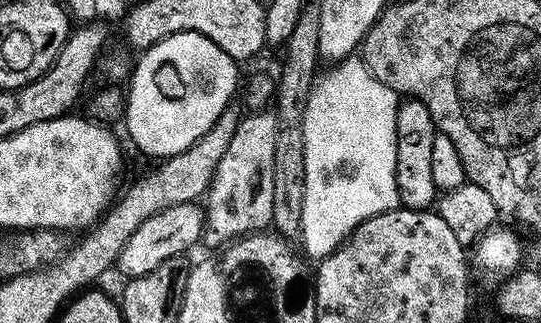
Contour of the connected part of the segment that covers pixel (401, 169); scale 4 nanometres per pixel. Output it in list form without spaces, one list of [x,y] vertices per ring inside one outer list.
[[[405,98],[398,103],[395,118],[397,141],[395,142],[395,182],[401,204],[420,212],[432,209],[439,193],[431,174],[431,150],[434,149],[437,123],[431,118],[431,110],[422,100]]]

